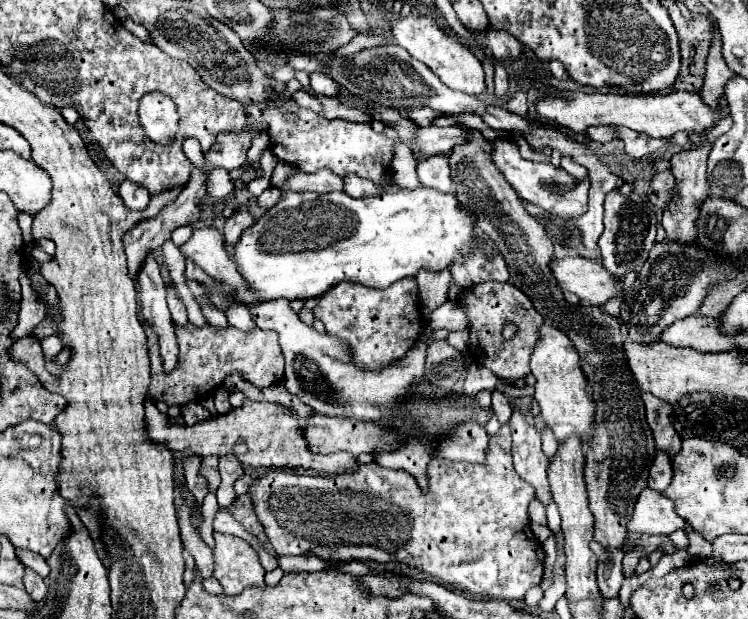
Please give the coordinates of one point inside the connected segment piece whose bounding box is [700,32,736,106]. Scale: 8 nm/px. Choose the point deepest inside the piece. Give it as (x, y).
(717, 74)

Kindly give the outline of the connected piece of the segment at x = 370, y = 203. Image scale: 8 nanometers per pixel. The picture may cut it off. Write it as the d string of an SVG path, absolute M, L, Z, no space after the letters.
M394 188L380 196L350 198L346 192L282 192L280 202L272 206L252 228L242 232L234 248L234 260L240 274L250 284L248 290L236 290L234 298L252 304L260 300L288 298L308 300L322 296L328 288L348 280L368 288L388 288L402 278L416 278L420 270L440 272L462 262L474 248L476 216L460 206L456 194L444 194L432 188L402 190Z

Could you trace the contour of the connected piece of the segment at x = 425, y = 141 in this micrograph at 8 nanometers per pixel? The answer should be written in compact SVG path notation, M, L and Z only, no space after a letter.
M454 124L454 126L446 126L446 128L438 128L438 126L428 126L428 128L420 128L418 132L418 142L420 142L420 152L416 152L416 160L424 160L432 154L440 154L440 152L452 152L452 148L466 144L466 136L468 132L472 132L472 128Z

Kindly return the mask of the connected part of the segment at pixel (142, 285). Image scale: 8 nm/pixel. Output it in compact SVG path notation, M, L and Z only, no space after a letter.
M148 254L138 274L138 308L160 338L160 354L164 366L176 366L178 344L174 324L166 304L166 288L160 276L160 266L152 254Z

